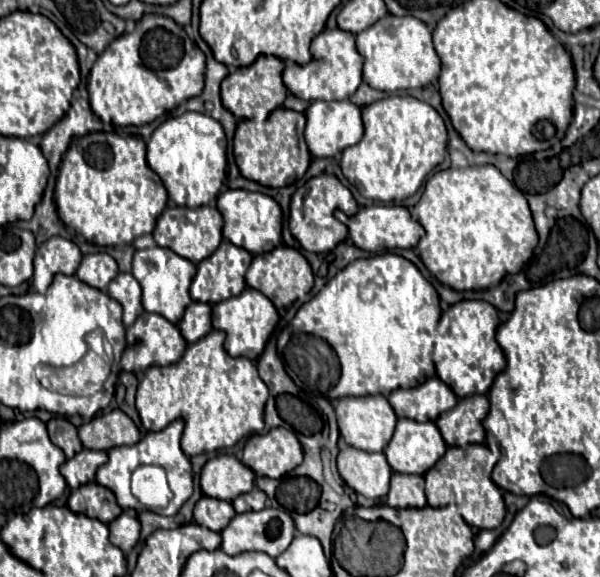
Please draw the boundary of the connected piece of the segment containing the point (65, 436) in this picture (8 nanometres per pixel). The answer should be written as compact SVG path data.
M55 417L47 423L47 431L49 431L49 437L51 441L63 449L63 453L67 457L73 457L75 453L79 453L83 449L81 441L79 441L79 435L77 435L77 429L63 417Z

